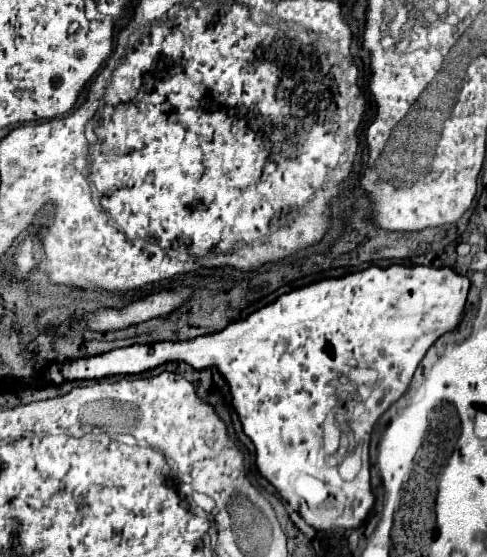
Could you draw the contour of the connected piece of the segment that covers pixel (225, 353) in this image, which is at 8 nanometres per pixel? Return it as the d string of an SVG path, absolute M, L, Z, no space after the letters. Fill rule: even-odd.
M371 266L343 278L329 278L297 288L289 294L283 294L273 304L253 312L245 320L231 322L225 330L199 336L189 342L157 342L149 346L135 344L87 360L51 364L39 384L95 380L109 374L141 374L171 360L183 360L197 370L217 366L231 386L233 406L243 422L243 430L257 448L259 472L313 528L357 528L375 504L369 486L371 430L377 418L395 400L399 400L399 392L404 394L408 389L413 372L417 370L429 346L441 334L457 328L465 310L467 292L469 280L455 274L451 268L391 266L381 270L377 266ZM351 368L354 368L354 373L349 374L348 381L355 385L342 385L337 394L329 394L331 378L341 378ZM344 422L353 430L354 438L354 449L347 453L344 452ZM261 428L269 428L271 438L267 438L267 434L261 434Z

